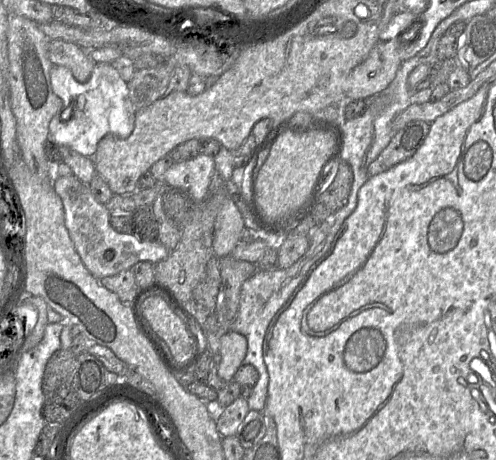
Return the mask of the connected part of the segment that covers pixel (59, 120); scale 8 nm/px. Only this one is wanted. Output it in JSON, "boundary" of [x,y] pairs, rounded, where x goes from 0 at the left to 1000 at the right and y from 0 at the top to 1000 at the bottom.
{"boundary":[[[194,137],[181,170],[169,180],[157,178],[137,148],[107,141],[101,180],[127,224],[125,237],[99,267],[101,298],[117,317],[137,317],[167,339],[183,341],[212,293],[250,302],[268,287],[274,241],[260,222],[258,180],[224,137]]]}

